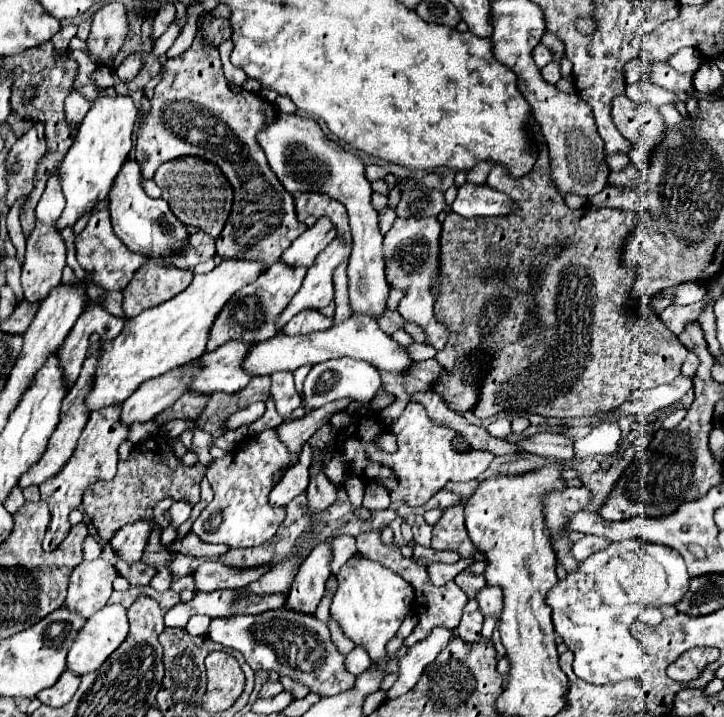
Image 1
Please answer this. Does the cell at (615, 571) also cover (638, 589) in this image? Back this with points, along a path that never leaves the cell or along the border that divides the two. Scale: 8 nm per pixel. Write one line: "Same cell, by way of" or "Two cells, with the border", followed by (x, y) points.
Same cell, by way of (630, 583)

